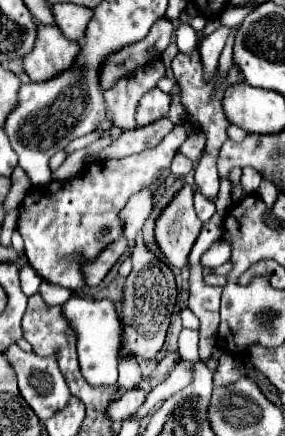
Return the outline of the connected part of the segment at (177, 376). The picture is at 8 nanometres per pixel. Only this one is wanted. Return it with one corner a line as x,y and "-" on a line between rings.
182,359
182,361
174,367
174,371
172,371
160,385
156,385
156,387
148,393
146,403
140,407
140,411
138,411
134,417
136,417
136,419
146,417
148,413
152,413
152,409
154,409
154,405
156,405
158,401
164,401
164,399
168,399
170,395
182,391
186,385
192,383
192,379
194,379
194,365
192,365
190,361
184,361
184,359

